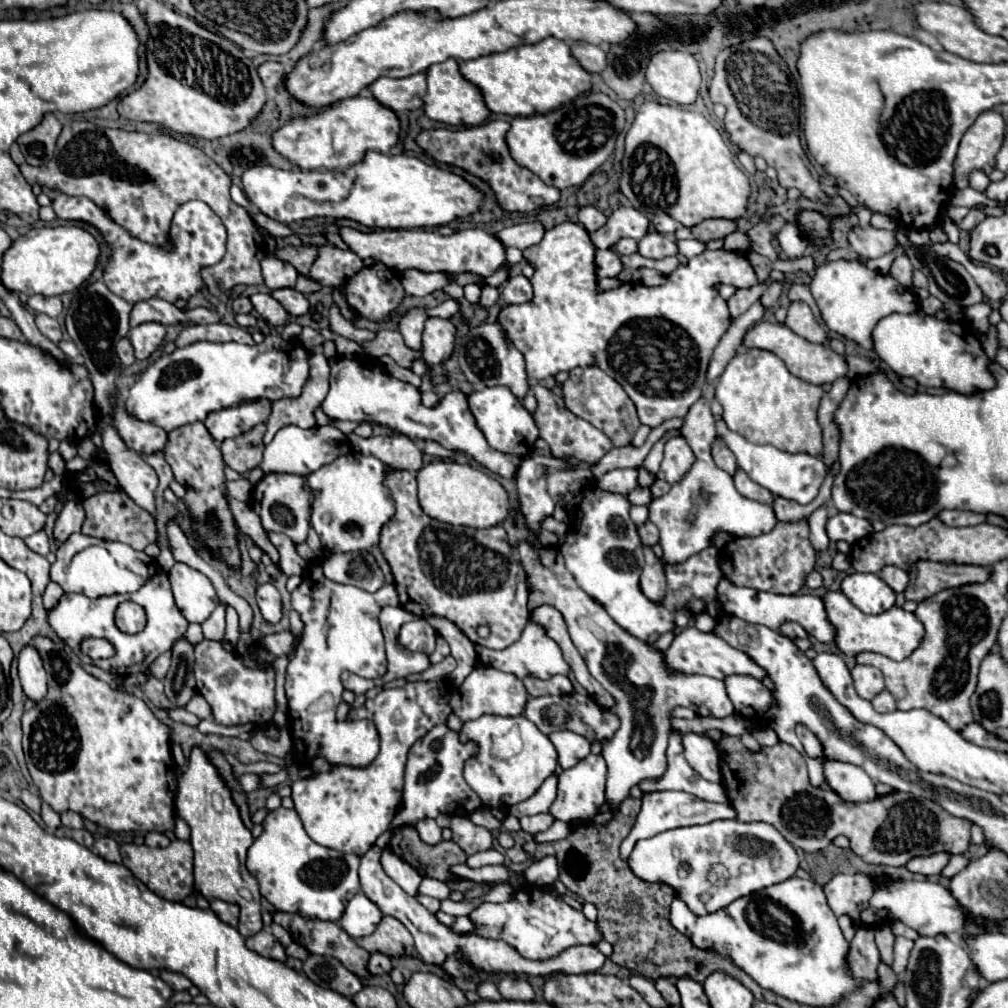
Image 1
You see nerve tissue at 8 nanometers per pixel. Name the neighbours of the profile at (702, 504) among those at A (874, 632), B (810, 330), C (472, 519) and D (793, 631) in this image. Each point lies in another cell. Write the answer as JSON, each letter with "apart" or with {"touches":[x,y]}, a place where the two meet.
{"A":"apart","B":"apart","C":"apart","D":"apart"}

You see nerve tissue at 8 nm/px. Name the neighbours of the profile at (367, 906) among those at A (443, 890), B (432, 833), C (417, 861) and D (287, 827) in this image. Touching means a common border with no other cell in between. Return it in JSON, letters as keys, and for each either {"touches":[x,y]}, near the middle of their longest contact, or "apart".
{"A":"apart","B":"apart","C":"apart","D":{"touches":[346,905]}}

